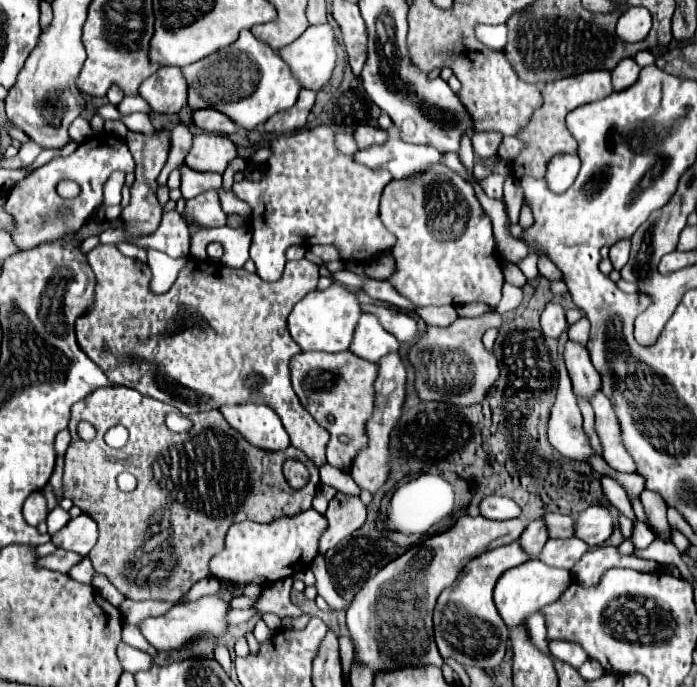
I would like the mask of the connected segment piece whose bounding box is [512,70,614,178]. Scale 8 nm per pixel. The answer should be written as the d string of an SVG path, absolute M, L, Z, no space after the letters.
M592 70L592 72L584 72L584 74L576 74L570 78L562 78L562 80L554 80L548 82L544 86L544 104L540 110L534 112L532 120L528 122L528 128L524 128L524 132L520 132L520 138L528 142L528 146L522 150L522 154L514 160L512 164L512 174L514 178L522 178L522 176L534 176L534 178L542 178L546 174L546 166L550 162L552 156L562 154L562 152L576 152L576 140L572 138L572 134L568 132L564 118L570 110L588 104L588 102L596 102L602 100L606 96L610 96L614 92L612 88L612 76L608 70Z

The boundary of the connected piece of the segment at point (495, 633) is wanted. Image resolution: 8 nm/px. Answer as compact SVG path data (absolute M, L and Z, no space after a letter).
M518 542L484 552L466 564L454 586L440 594L434 610L434 638L442 658L452 658L460 666L478 666L484 670L492 670L502 664L506 654L508 628L494 606L492 594L498 578L506 570L524 564L528 558L530 556Z

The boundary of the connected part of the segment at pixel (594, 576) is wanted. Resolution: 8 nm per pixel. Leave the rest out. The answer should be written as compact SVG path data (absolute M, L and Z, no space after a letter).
M598 546L582 556L580 564L572 568L572 576L580 584L588 586L588 584L596 584L596 580L600 580L600 576L608 568L632 568L638 572L654 572L658 570L658 562L640 558L636 554L624 556L618 552L616 546Z

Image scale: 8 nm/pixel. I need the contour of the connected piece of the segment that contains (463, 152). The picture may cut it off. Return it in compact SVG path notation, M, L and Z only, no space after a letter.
M470 136L462 138L462 148L460 148L460 160L466 166L468 174L472 174L472 166L474 166L474 150L470 144Z

